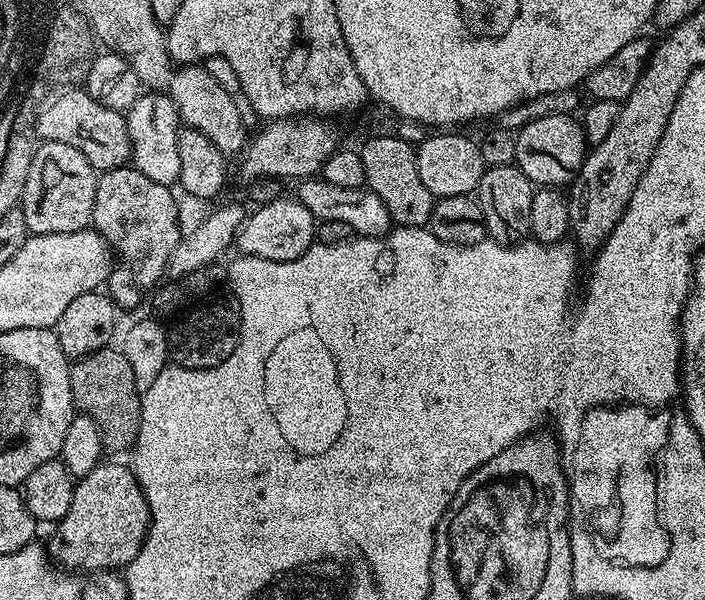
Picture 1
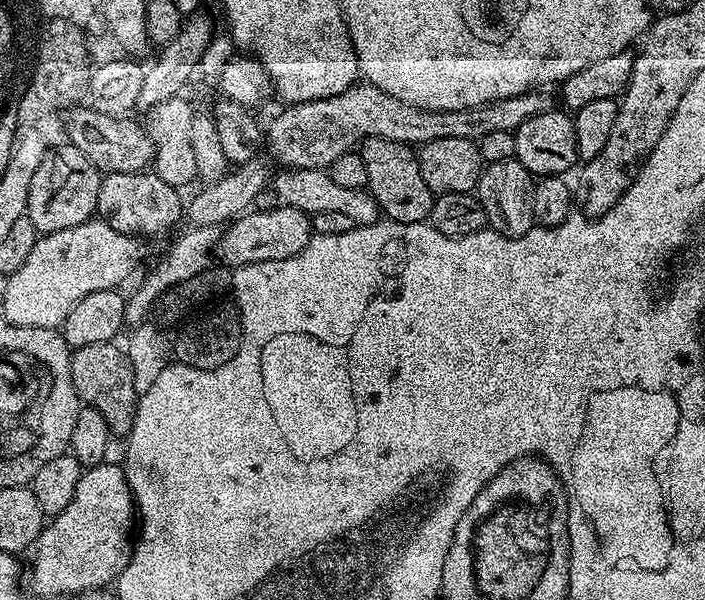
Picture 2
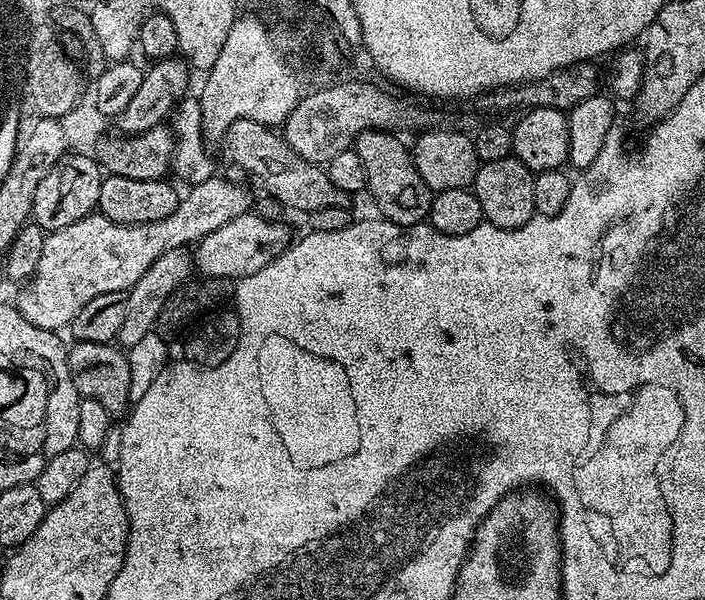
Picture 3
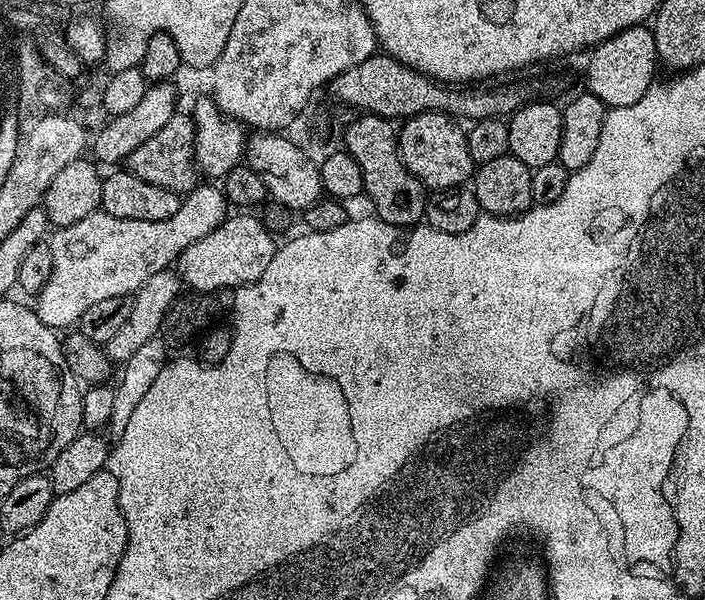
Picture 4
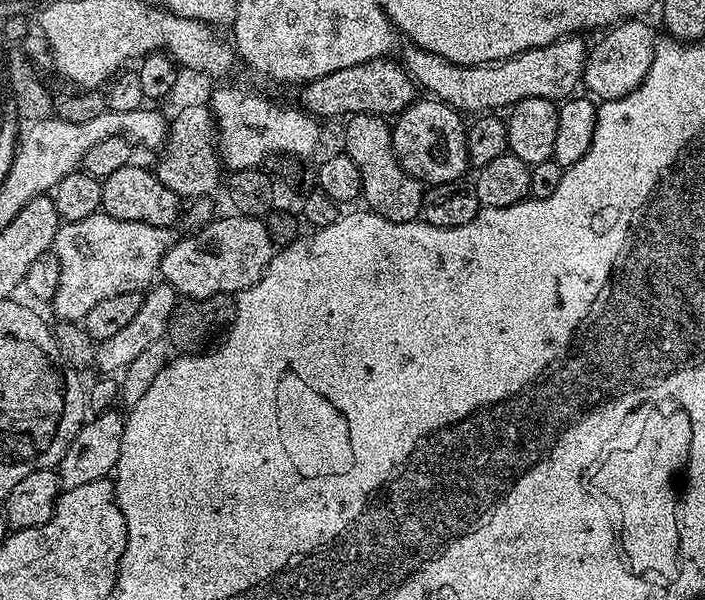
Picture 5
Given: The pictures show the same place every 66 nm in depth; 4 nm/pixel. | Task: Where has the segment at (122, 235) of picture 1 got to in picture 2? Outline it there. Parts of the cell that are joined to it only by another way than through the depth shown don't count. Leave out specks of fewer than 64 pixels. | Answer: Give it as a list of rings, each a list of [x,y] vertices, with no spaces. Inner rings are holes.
[[[155,171],[131,172],[130,174],[107,173],[100,181],[96,210],[99,219],[106,221],[114,230],[127,236],[145,238],[156,236],[167,228],[176,224],[176,219],[182,216],[181,193],[162,178],[158,178]]]

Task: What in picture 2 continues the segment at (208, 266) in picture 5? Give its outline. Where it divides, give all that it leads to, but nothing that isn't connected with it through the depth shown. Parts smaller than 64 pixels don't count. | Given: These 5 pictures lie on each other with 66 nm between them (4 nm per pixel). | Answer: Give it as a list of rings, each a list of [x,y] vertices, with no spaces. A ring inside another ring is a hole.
[[[277,206],[267,210],[249,210],[223,229],[218,254],[220,252],[221,261],[232,268],[256,262],[281,261],[301,252],[313,235],[309,213],[297,208]]]

